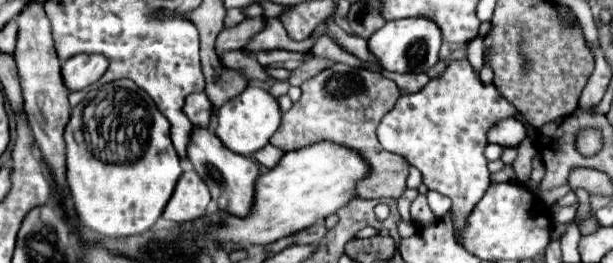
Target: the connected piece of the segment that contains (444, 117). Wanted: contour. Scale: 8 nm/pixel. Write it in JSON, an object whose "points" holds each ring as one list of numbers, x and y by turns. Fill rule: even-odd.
{"points":[[453,61,443,77,429,81,419,93,403,95,381,119,377,137,381,145,407,159,423,175,423,183,453,201,455,229,465,225,467,215,491,185,491,173,483,155,487,131,499,121,515,115,515,107,501,97,495,85,483,85,469,61]]}

